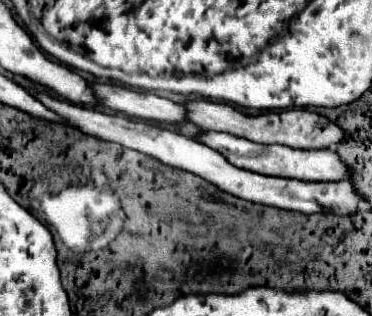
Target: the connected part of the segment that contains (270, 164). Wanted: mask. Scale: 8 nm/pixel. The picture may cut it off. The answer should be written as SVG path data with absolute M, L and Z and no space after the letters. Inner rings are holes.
M206 131L200 141L218 153L222 153L234 167L246 169L252 173L262 173L270 177L290 177L290 179L300 179L300 181L342 181L350 179L350 169L342 165L342 159L338 153L324 149L324 151L300 151L300 149L290 149L284 145L260 145L252 143L242 137L234 137L230 133L218 133L218 131Z

